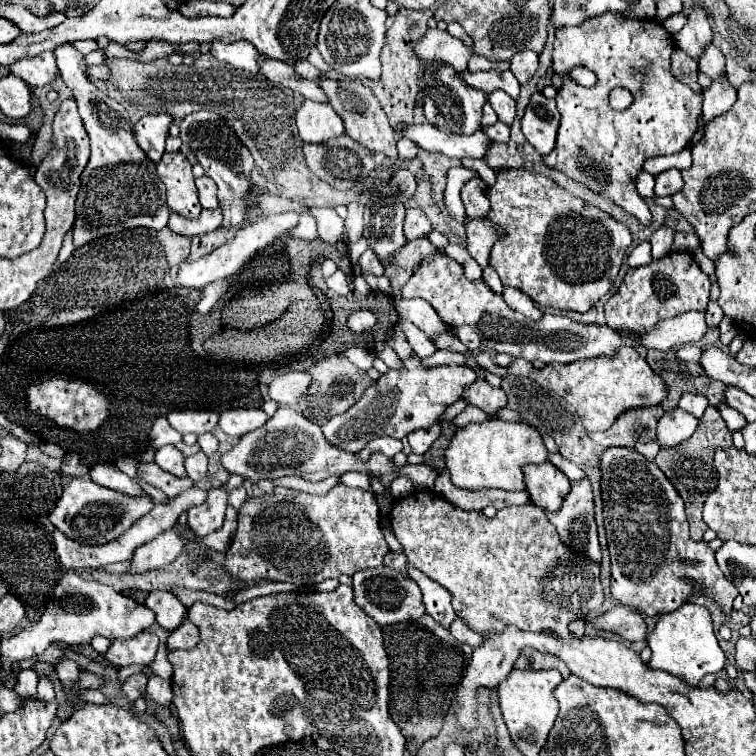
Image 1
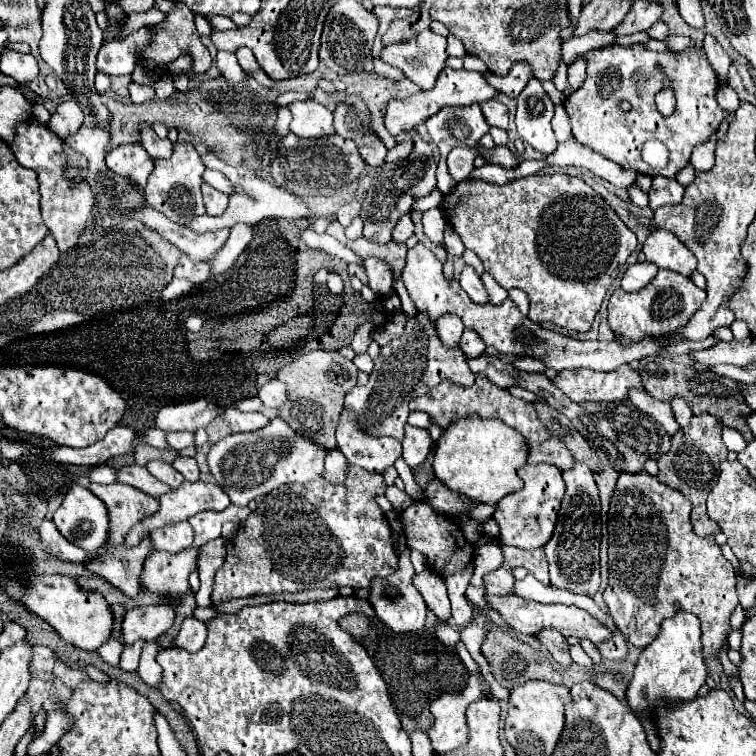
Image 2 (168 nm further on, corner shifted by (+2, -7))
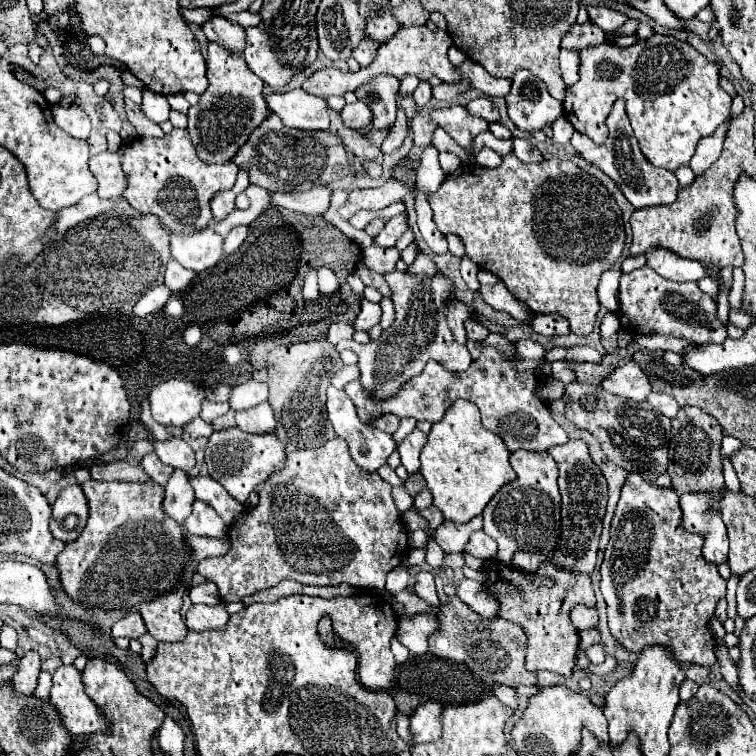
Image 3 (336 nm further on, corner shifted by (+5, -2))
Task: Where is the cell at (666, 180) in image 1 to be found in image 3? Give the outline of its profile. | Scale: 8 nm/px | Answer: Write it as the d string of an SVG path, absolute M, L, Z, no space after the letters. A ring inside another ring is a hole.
M617 100L613 104L613 110L607 118L607 128L609 128L609 138L605 144L593 144L589 138L581 136L579 132L573 134L571 144L573 148L589 162L595 162L609 178L615 180L615 184L621 188L625 198L635 206L635 208L649 208L649 206L659 206L659 204L673 204L677 200L677 178L673 172L665 172L663 168L653 168L645 156L639 150L639 144L635 140L635 134L631 130L629 118L625 114L625 100Z

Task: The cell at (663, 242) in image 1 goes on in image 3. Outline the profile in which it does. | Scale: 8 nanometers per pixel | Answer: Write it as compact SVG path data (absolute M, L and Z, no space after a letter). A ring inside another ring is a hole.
M611 268L609 272L603 272L601 276L601 282L599 282L599 288L597 288L597 294L599 294L599 304L611 312L617 312L617 301L619 280L621 280L623 272L617 270L617 268Z

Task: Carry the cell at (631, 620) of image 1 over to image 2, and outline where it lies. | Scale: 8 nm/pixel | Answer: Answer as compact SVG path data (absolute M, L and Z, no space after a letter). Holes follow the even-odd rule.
M484 595L484 601L516 633L528 633L528 635L532 635L532 633L538 633L544 627L556 627L566 639L576 637L576 639L590 639L592 643L600 643L600 641L604 641L604 639L610 637L610 631L598 619L594 619L588 611L584 611L580 607L574 607L574 605L536 603L536 601L522 599L518 595L504 595L504 597L488 597L488 595Z

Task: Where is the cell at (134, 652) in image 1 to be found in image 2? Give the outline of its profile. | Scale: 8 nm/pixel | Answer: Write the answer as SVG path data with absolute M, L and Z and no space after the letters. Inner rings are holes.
M136 641L134 645L126 645L122 651L122 657L120 657L120 667L126 671L136 671L142 647L144 647L144 641Z

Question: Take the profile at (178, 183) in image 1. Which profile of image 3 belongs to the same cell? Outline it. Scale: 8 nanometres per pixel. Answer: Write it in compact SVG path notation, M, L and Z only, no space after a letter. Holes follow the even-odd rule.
M173 130L171 134L165 134L163 138L137 138L129 144L123 146L125 150L125 160L123 168L129 180L129 186L125 190L125 196L133 208L137 208L143 214L155 214L165 228L173 228L173 232L197 232L205 226L211 224L213 214L209 208L209 200L213 198L215 192L219 190L229 190L235 184L237 176L237 164L227 162L227 164L205 164L197 158L193 152L193 144L189 138L187 130Z

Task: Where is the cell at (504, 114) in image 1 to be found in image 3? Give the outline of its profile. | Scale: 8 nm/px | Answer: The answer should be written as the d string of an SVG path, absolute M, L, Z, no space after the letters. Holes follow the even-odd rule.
M475 98L467 106L469 106L469 112L473 116L479 116L487 122L499 122L499 110L489 98Z

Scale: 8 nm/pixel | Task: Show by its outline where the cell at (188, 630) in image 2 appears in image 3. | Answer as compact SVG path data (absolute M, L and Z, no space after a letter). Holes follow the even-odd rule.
M191 606L189 612L185 614L185 624L193 632L203 632L203 630L217 630L225 626L229 620L229 614L221 610L221 606Z

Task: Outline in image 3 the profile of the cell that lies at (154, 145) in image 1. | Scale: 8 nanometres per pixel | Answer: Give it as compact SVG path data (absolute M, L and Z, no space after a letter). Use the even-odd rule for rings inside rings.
M105 150L105 152L101 152L101 154L97 154L89 160L89 168L99 180L97 194L101 198L123 196L123 192L127 188L125 186L127 184L127 174L123 172L121 160L123 160L123 150L117 150L117 152Z

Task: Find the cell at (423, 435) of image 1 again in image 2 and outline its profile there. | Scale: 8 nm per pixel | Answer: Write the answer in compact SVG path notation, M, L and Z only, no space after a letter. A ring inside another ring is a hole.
M406 425L406 437L402 441L402 447L404 447L404 461L410 469L414 469L416 465L420 465L430 449L432 449L432 439L428 435L426 429L418 429L418 427L412 427L412 425Z

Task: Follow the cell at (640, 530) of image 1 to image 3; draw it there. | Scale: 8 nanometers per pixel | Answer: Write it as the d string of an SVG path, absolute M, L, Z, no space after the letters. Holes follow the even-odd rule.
M631 472L621 488L621 498L611 522L611 538L605 548L605 560L601 564L601 594L607 602L609 628L617 642L631 652L641 652L643 646L669 646L681 662L695 662L699 666L713 666L715 642L711 634L711 620L715 606L727 594L727 580L719 574L717 564L707 562L701 548L705 536L689 532L681 526L679 494L673 488L657 486L645 480L637 472Z

